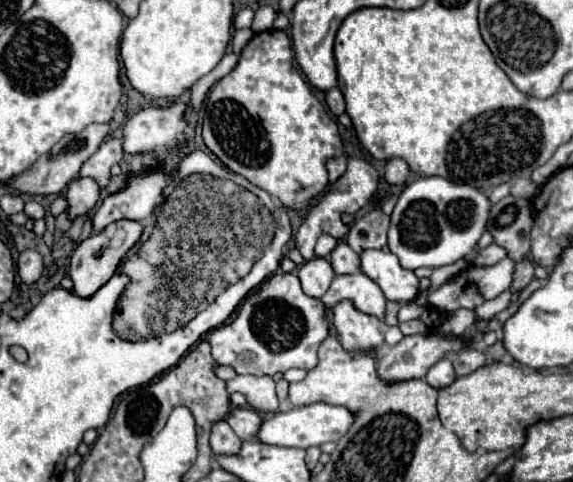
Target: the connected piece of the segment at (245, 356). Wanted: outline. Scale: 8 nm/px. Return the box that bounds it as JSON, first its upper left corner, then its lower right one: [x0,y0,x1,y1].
[206,272,328,376]

